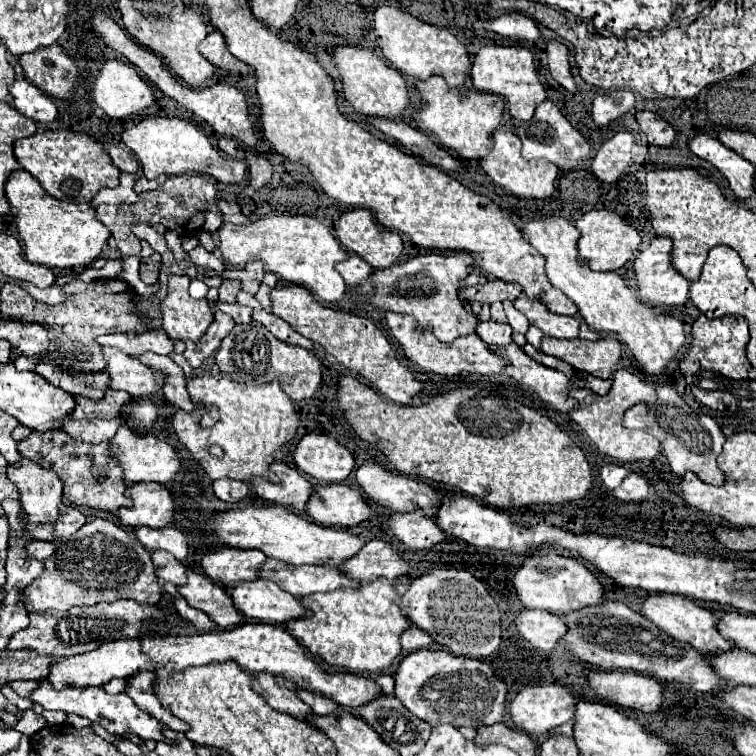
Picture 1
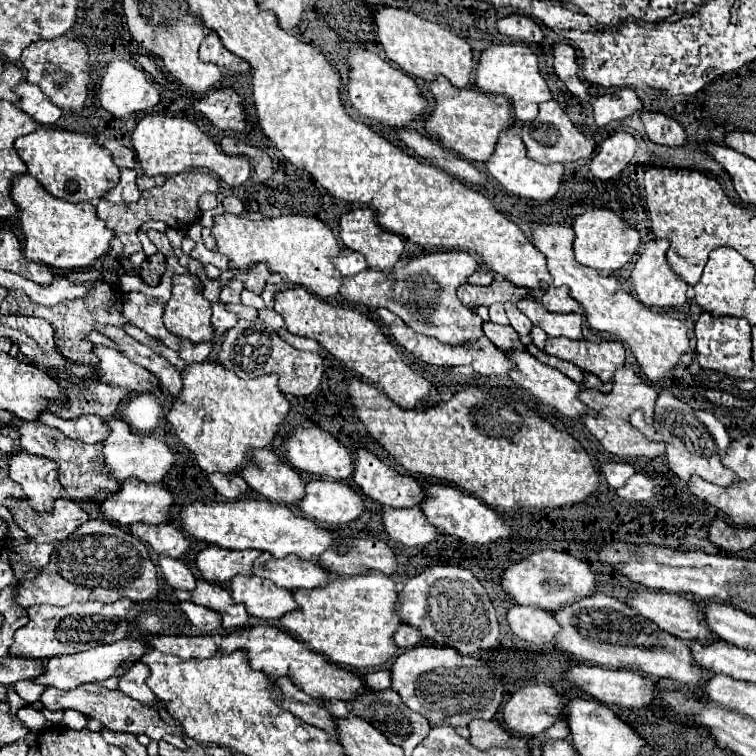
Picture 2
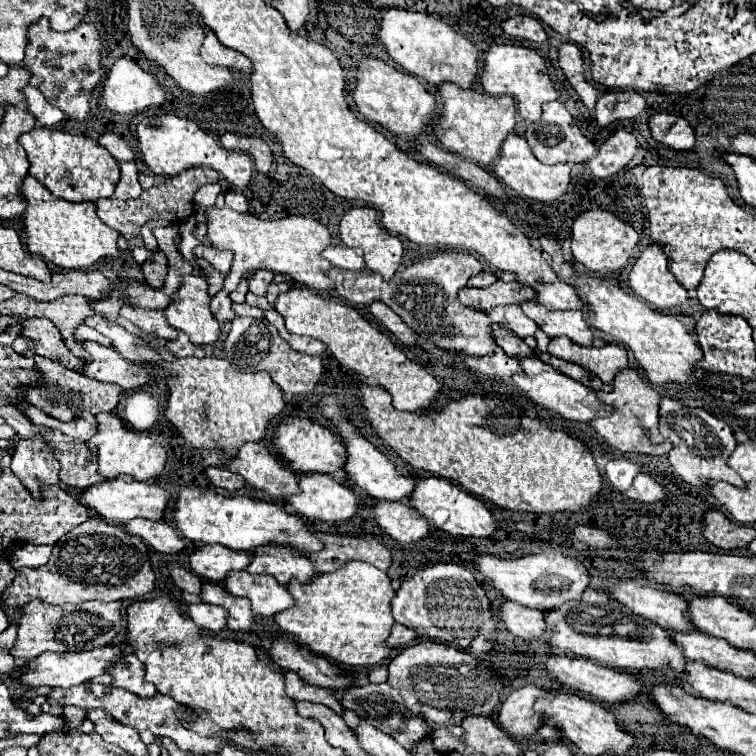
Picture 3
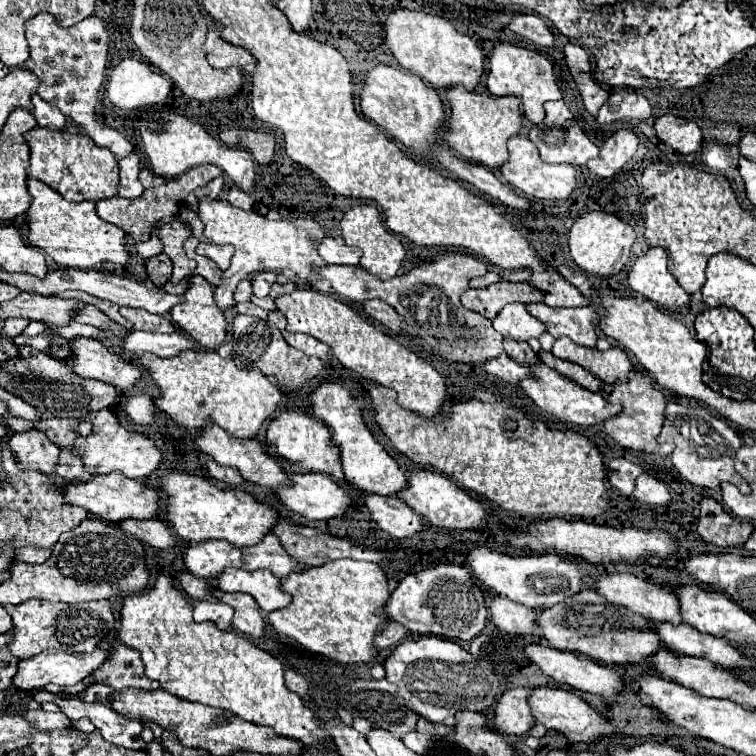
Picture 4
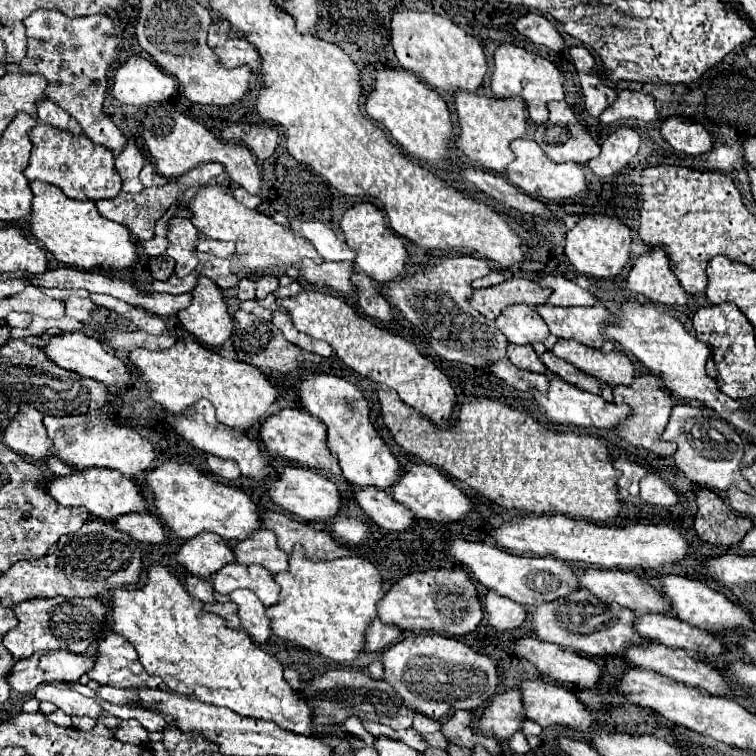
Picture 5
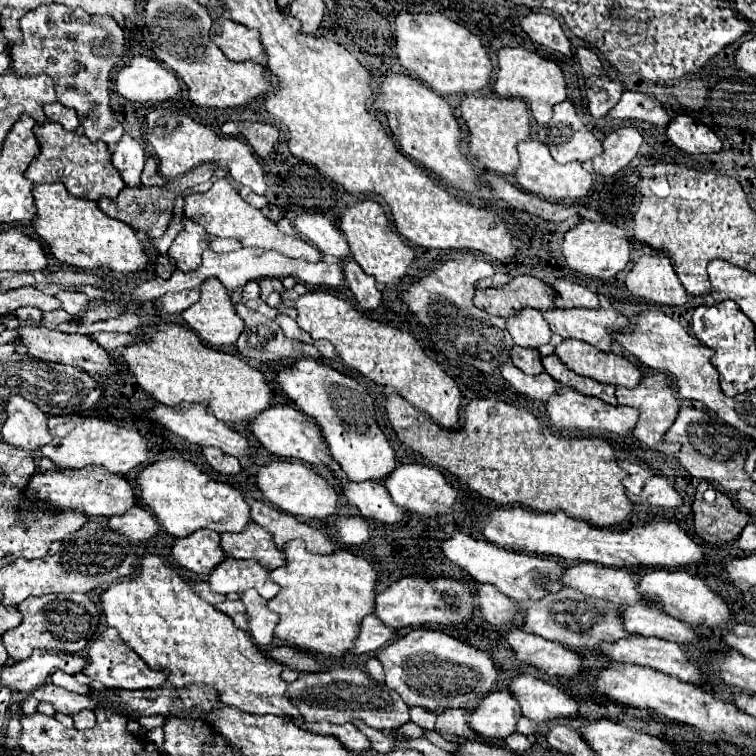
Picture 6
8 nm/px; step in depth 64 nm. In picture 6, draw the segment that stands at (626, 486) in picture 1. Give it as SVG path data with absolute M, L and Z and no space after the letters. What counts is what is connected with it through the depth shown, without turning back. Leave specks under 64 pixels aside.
M652 476L642 486L642 496L649 504L666 509L676 508L683 504L683 499L675 488L662 476Z

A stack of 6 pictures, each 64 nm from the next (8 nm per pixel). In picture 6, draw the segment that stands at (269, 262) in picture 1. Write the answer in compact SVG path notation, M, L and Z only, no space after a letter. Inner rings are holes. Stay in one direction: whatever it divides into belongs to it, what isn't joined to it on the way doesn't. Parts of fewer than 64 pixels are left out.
M220 178L212 184L212 188L208 192L188 194L184 200L186 200L184 214L190 220L194 220L196 224L200 224L210 236L236 238L246 248L250 246L250 248L258 248L258 250L276 250L288 258L306 258L308 262L322 260L322 254L316 250L316 246L312 246L310 242L306 244L306 240L302 240L300 236L288 236L288 234L280 232L278 226L270 218L266 218L260 210L246 204L240 198L240 194L234 190L234 186L230 184L228 178ZM306 246L308 246L308 250L306 250Z

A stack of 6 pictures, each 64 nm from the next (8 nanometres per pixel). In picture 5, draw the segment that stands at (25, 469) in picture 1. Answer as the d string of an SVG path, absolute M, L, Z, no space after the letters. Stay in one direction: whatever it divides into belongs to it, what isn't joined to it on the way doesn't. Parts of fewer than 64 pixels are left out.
M20 404L20 414L10 420L2 440L8 448L16 450L16 454L30 456L34 462L46 462L54 456L50 452L52 440L42 424L42 414L28 404Z

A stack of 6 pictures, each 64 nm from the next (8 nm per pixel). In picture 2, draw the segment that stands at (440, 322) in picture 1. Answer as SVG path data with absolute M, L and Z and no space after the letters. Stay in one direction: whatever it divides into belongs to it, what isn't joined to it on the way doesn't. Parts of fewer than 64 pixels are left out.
M434 252L410 260L404 268L394 268L390 276L380 270L364 270L354 278L344 278L340 296L348 302L362 302L374 308L388 308L400 316L408 326L420 334L434 336L444 344L464 344L484 336L482 318L466 308L458 296L456 288L466 284L466 278L476 272L478 262L468 252Z

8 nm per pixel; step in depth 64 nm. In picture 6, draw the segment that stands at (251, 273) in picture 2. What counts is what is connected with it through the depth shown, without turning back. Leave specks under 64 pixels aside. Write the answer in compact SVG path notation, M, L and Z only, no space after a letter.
M260 278L258 284L260 284L260 298L262 300L266 300L270 292L282 292L284 290L284 286L278 278Z

